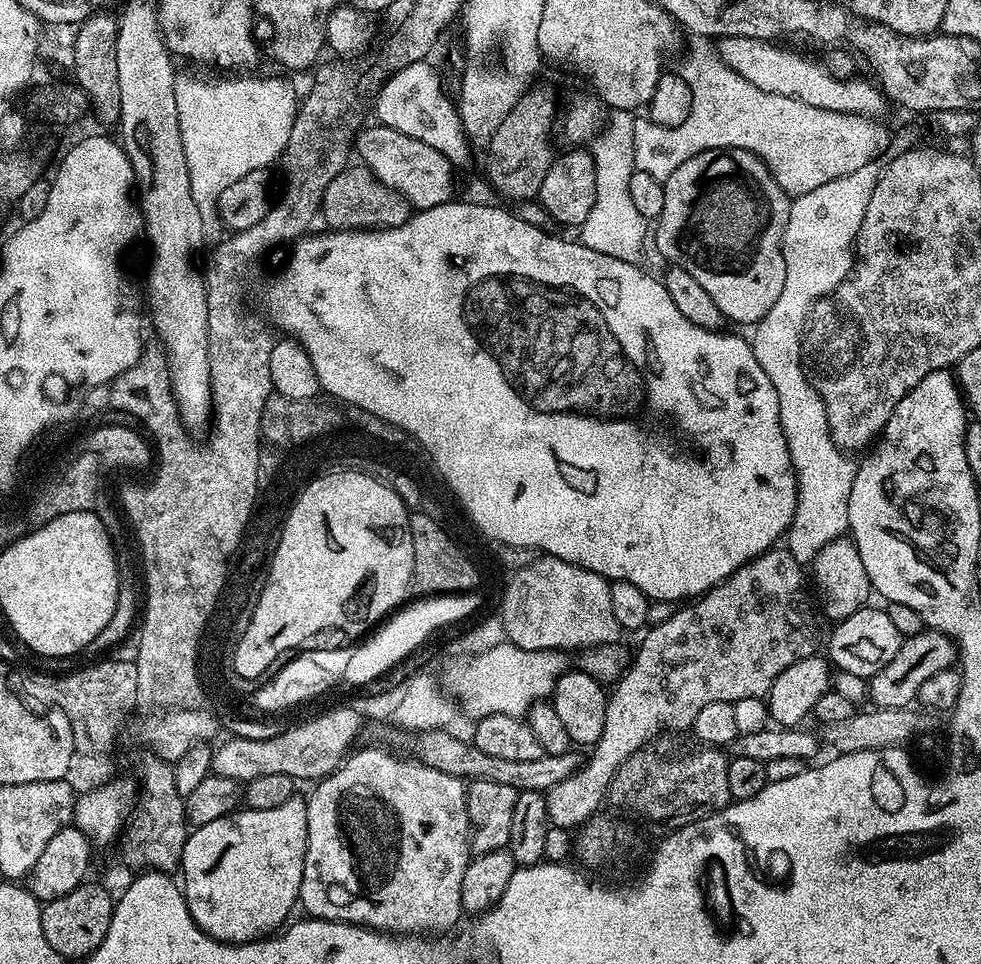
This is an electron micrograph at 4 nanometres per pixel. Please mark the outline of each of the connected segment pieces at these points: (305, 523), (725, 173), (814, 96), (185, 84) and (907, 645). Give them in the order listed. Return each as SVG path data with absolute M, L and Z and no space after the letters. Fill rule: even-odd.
M335 471L309 480L291 501L266 586L258 606L254 606L250 626L246 626L233 652L232 669L244 679L259 681L259 676L280 660L283 648L307 644L310 637L316 636L316 628L324 628L324 624L364 628L384 608L396 608L396 600L404 596L404 584L408 584L408 568L413 566L409 515L405 497L366 472Z
M711 148L702 154L694 154L694 158L682 162L682 166L678 166L678 170L674 170L674 174L670 174L670 178L664 181L664 193L666 203L662 206L660 219L654 224L657 250L669 260L667 262L669 265L686 270L686 274L691 274L706 289L706 294L710 294L710 298L714 298L714 306L718 306L718 310L722 310L722 314L729 321L737 320L740 324L748 324L747 326L757 324L766 314L766 310L770 310L770 306L774 306L774 302L778 302L778 294L780 294L782 286L786 286L786 262L782 250L782 238L788 221L790 203L788 193L782 190L782 186L778 186L774 174L764 165L760 157L741 148Z
M725 36L719 42L718 55L724 64L742 74L746 82L754 82L758 90L782 94L782 98L798 98L798 102L806 102L815 108L845 112L850 116L880 118L884 112L886 97L871 79L841 78L825 65L824 69L788 48L779 48L772 40L757 40L754 36Z
M177 75L174 82L174 102L178 102L178 122L182 130L182 150L186 150L186 166L190 174L190 194L194 194L194 202L198 202L198 214L202 214L205 225L212 226L217 223L216 203L222 194L222 190L228 189L234 182L238 182L238 178L246 178L246 174L250 174L259 168L267 169L268 164L272 164L281 159L284 155L284 147L290 138L290 130L294 126L294 118L298 107L298 96L291 92L286 85L280 80L259 80L256 76L244 76L241 80L199 80L196 76Z
M925 630L907 637L901 643L898 654L878 670L867 681L867 699L873 700L872 704L877 709L881 708L907 708L915 701L918 689L922 682L926 682L933 674L938 674L938 670L946 670L953 667L958 660L958 649L955 643L941 632Z

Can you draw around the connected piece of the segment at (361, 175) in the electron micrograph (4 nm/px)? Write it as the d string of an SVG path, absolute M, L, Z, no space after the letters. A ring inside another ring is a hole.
M363 164L346 166L326 186L321 204L321 219L336 230L374 230L378 227L395 227L404 224L412 215L412 207L404 196L386 187Z

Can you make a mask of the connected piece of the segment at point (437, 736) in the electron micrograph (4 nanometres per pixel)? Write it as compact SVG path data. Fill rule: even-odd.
M443 728L421 731L415 738L415 755L423 760L425 764L434 766L446 774L454 774L461 778L472 780L490 780L502 782L502 786L515 788L517 793L522 792L547 792L548 789L558 786L566 778L573 776L582 767L582 756L580 760L579 751L569 750L557 756L539 756L529 758L527 762L513 762L506 758L494 758L491 754L482 754L482 750L472 747L467 739L459 740L451 736L451 731Z

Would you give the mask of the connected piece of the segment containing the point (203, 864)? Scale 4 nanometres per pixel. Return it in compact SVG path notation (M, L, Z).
M293 798L282 802L282 806L274 806L274 810L244 808L243 810L234 811L229 816L218 818L218 822L206 822L206 826L195 829L189 835L186 846L184 847L184 859L182 861L182 873L184 872L182 891L188 901L188 909L194 918L194 922L205 934L213 936L215 940L220 940L223 944L249 944L252 940L258 940L275 933L289 919L287 916L291 914L292 907L294 909L297 907L300 898L304 855L306 854L306 838L308 837L307 813L307 803L303 799Z

